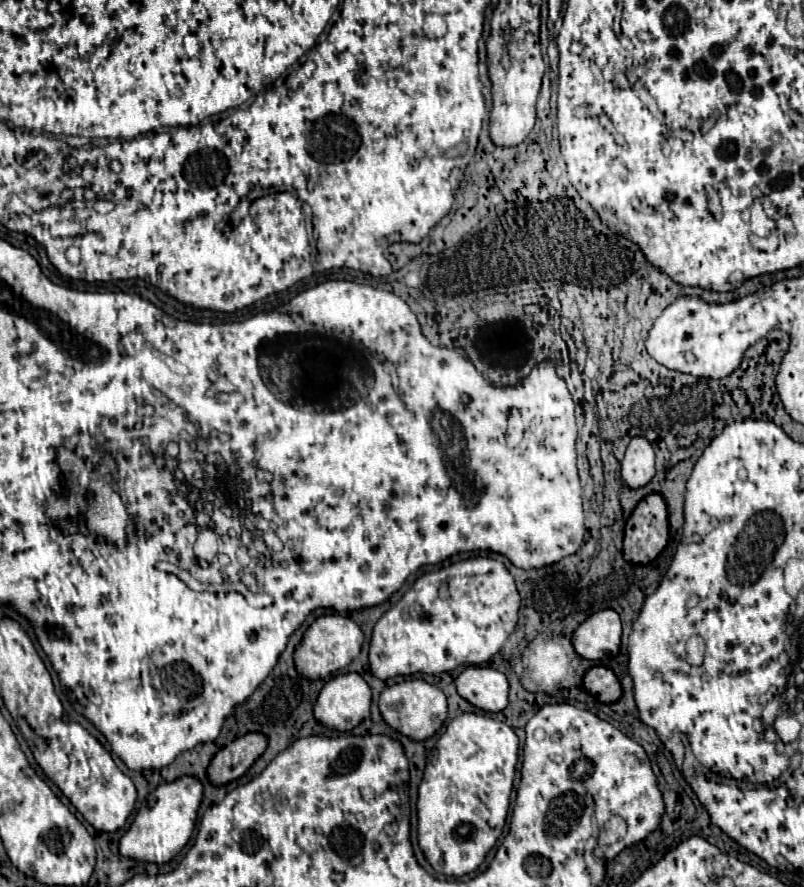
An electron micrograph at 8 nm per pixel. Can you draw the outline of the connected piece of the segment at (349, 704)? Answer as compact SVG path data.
M349 672L331 678L315 704L319 722L335 730L353 730L371 712L371 688L361 674Z

